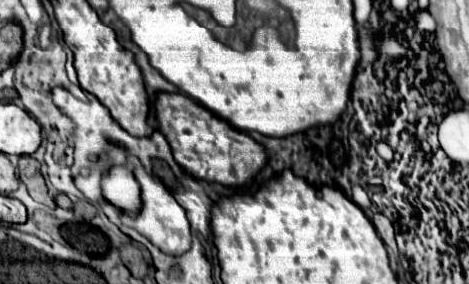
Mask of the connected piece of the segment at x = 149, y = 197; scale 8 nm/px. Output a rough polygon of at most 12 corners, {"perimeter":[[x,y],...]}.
{"perimeter":[[128,156],[142,186],[138,216],[120,212],[170,256],[190,250],[192,234],[174,194]]}

